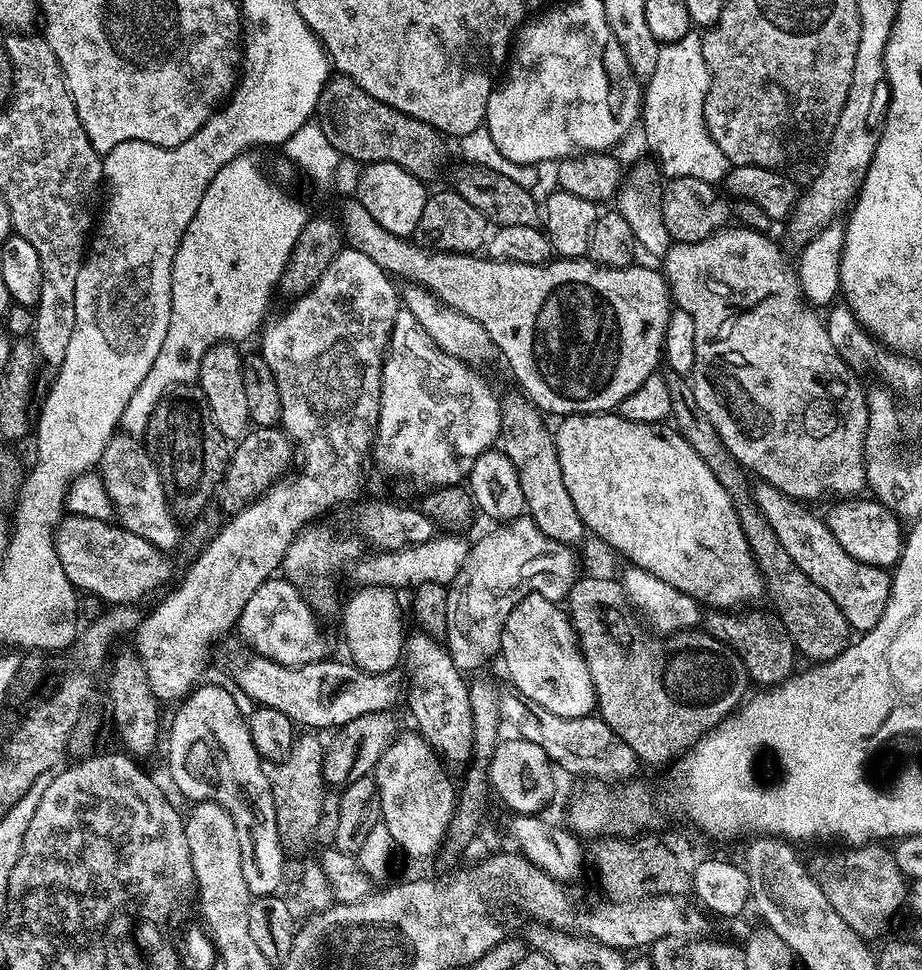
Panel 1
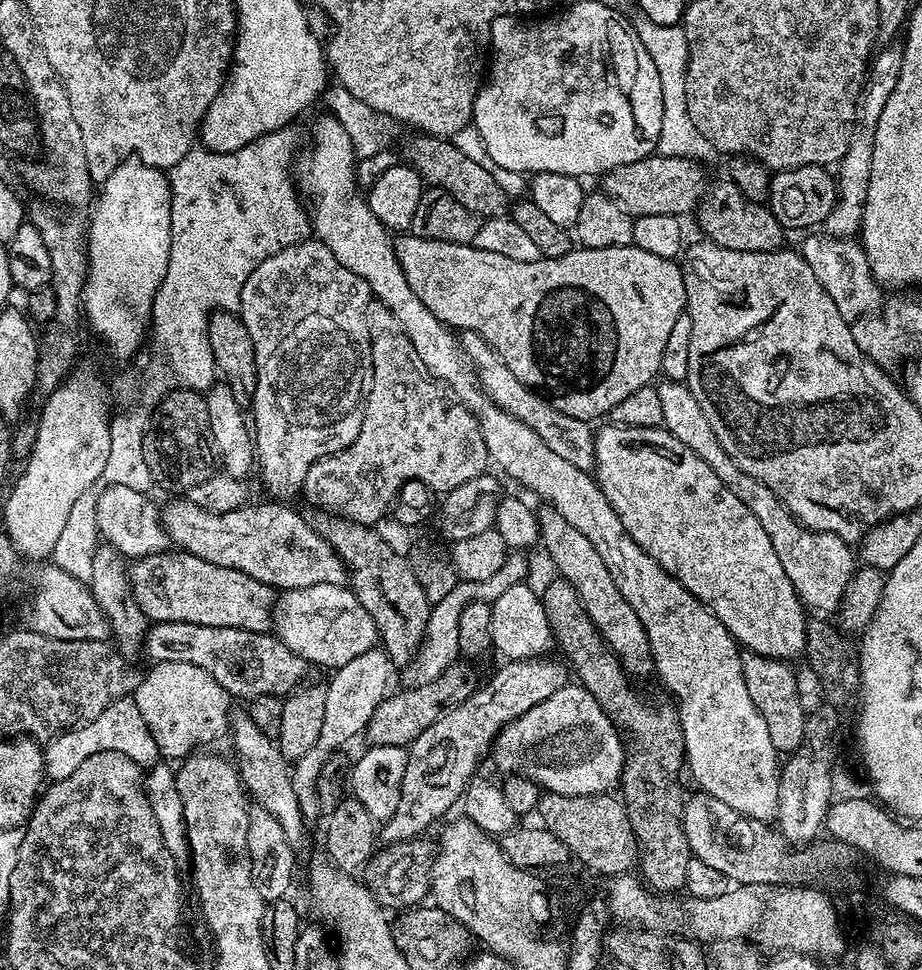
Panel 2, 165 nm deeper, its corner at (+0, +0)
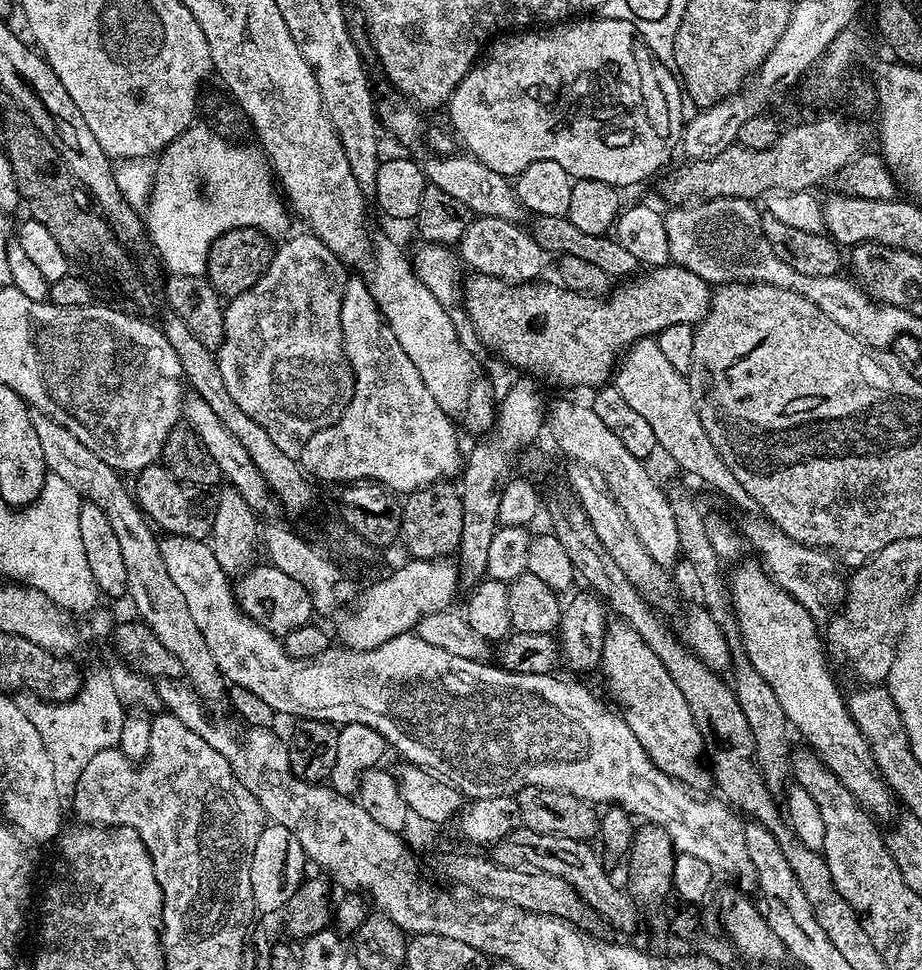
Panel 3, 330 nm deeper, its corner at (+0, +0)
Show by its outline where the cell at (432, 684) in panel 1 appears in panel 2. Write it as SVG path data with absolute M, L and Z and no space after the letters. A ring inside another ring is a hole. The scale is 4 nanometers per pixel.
M335 514L328 516L315 521L316 532L340 556L351 590L374 621L388 659L395 667L407 667L422 645L432 607L418 583L409 559L394 550L390 543L376 533L375 527L358 524L351 518Z

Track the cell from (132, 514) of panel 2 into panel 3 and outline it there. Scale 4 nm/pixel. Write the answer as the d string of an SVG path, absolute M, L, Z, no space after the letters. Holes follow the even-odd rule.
M165 535L160 540L160 553L174 586L178 586L182 598L186 598L186 610L190 610L195 625L202 630L202 638L206 638L206 646L210 646L210 654L214 654L214 662L218 662L229 685L251 690L278 716L284 714L338 726L358 723L372 728L405 759L408 748L400 744L404 736L400 736L396 728L388 728L384 716L376 716L376 720L364 716L364 696L368 696L370 686L404 684L404 648L408 648L408 634L396 636L369 652L329 646L313 659L296 659L285 651L281 637L270 634L240 611L229 573L218 564L210 543Z

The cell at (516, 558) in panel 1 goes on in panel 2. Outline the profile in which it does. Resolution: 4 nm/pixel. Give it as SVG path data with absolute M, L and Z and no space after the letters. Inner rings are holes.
M511 553L504 560L502 570L494 574L492 579L486 582L478 582L477 580L459 581L450 592L442 598L441 602L431 607L425 636L422 645L418 650L412 665L409 665L401 674L402 684L405 687L416 687L430 683L437 677L443 675L444 670L448 669L452 664L457 663L460 656L460 647L458 646L458 618L461 616L462 610L472 601L486 601L492 603L503 591L512 585L523 583L527 579L528 564L523 557L523 553Z

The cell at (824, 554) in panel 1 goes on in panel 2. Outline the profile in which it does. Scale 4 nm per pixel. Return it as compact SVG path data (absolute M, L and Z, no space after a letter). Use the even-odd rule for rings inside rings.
M664 382L658 389L662 400L663 427L674 434L678 442L690 446L690 450L694 450L694 454L698 454L698 458L702 458L702 462L706 462L706 466L718 474L718 478L722 478L730 494L742 498L754 518L762 522L762 530L766 530L774 546L774 554L778 554L778 562L782 562L782 570L786 570L786 578L790 578L801 604L808 610L817 608L820 614L835 613L844 602L848 583L858 571L857 557L853 549L852 552L848 549L851 548L849 541L829 532L814 532L811 528L805 528L788 513L788 508L776 497L774 490L742 471L736 465L736 460L722 450L722 442L718 442L710 422L706 422L706 414L702 414L702 406L698 406L698 398L694 398L687 383Z

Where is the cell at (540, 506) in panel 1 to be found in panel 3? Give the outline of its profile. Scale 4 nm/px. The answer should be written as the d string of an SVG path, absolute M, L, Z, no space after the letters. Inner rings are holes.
M619 618L613 619L606 630L599 671L604 672L605 678L608 679L608 692L612 695L613 702L617 704L615 707L619 715L623 716L626 726L630 726L630 730L634 732L634 738L638 738L638 742L642 744L642 750L646 750L654 766L693 793L707 793L704 791L707 788L711 789L714 781L711 771L706 767L704 739L686 698L682 698L682 692L678 690L678 686L674 684L674 680L650 646L634 632L630 625Z

